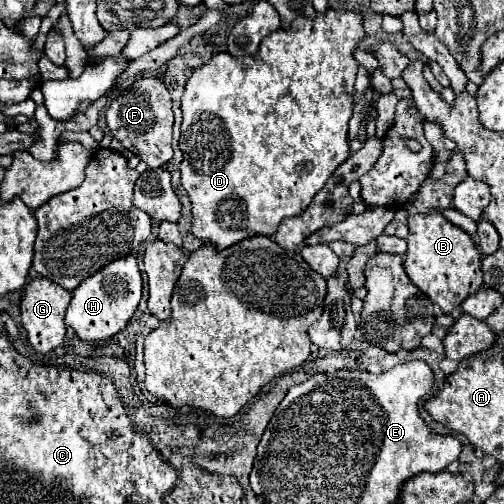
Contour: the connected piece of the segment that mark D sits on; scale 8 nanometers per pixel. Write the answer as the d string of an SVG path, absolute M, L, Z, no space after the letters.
M328 10L324 16L318 14L316 20L298 18L298 20L292 20L288 30L278 30L278 32L268 34L262 40L256 56L234 58L228 52L220 52L220 54L214 54L208 64L192 72L192 76L186 82L184 96L182 96L184 122L182 122L180 150L184 154L184 160L180 164L180 172L182 172L180 184L192 202L192 234L198 240L214 244L216 250L224 250L252 236L272 236L284 218L300 216L308 208L316 192L326 184L326 180L334 174L334 170L350 156L348 120L352 118L352 94L354 94L354 80L356 80L356 68L358 68L358 62L352 58L352 52L356 50L362 38L364 38L362 16L354 12Z

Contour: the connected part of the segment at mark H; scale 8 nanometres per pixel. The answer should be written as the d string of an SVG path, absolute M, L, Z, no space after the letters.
M124 256L108 264L88 280L84 280L84 284L80 284L72 292L72 300L66 310L66 326L72 328L76 336L84 342L106 342L128 326L130 318L138 308L140 298L142 298L142 276L138 262L134 256Z

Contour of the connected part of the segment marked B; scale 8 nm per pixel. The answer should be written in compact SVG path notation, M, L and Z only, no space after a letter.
M440 212L416 214L408 218L410 236L408 236L408 252L404 256L404 270L410 280L434 302L440 306L444 314L452 314L464 298L482 288L482 270L480 270L480 254L476 250L474 240L448 222Z

